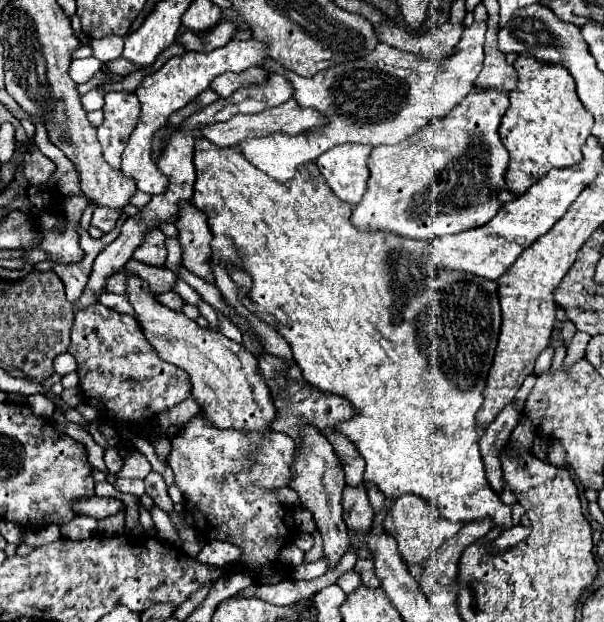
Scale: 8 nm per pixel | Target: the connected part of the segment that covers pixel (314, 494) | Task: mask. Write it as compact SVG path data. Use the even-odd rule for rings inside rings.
M312 426L302 428L302 440L304 446L300 454L296 454L296 462L292 466L294 480L292 480L292 490L298 492L302 506L312 512L314 522L318 524L318 530L322 532L324 540L324 556L328 558L328 568L334 570L340 562L340 558L348 552L350 548L350 538L348 538L348 528L344 526L342 520L342 488L344 484L344 472L338 464L338 458L332 450L332 444Z

